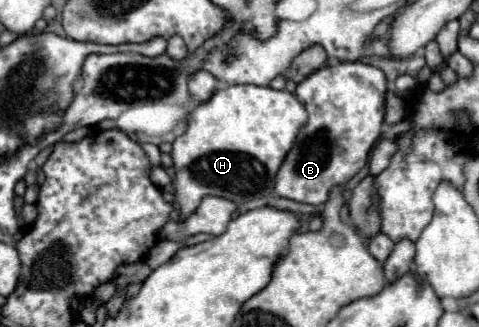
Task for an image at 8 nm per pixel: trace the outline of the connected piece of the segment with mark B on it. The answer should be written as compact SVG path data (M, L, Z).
M362 62L332 64L300 82L296 98L306 106L308 122L276 174L276 194L304 204L324 204L330 188L346 184L366 164L370 148L382 134L386 76Z

